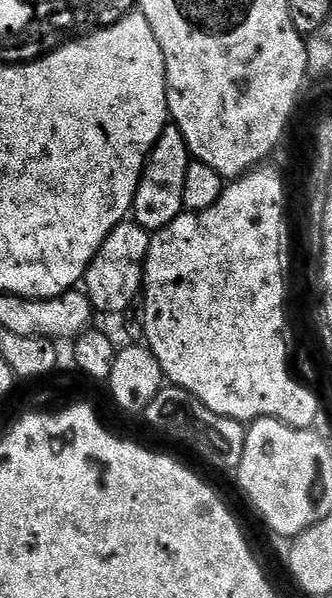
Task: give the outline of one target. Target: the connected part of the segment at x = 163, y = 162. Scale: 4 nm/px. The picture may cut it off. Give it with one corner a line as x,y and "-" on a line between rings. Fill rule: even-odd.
172,125
165,127
163,133
159,133
159,141
155,141
155,145
150,149
149,158
145,160
145,167
141,171
141,180
133,198
132,222
152,233
171,225
171,221
183,214
183,184
190,162
191,156
187,141
183,141
183,133
179,133
179,129

